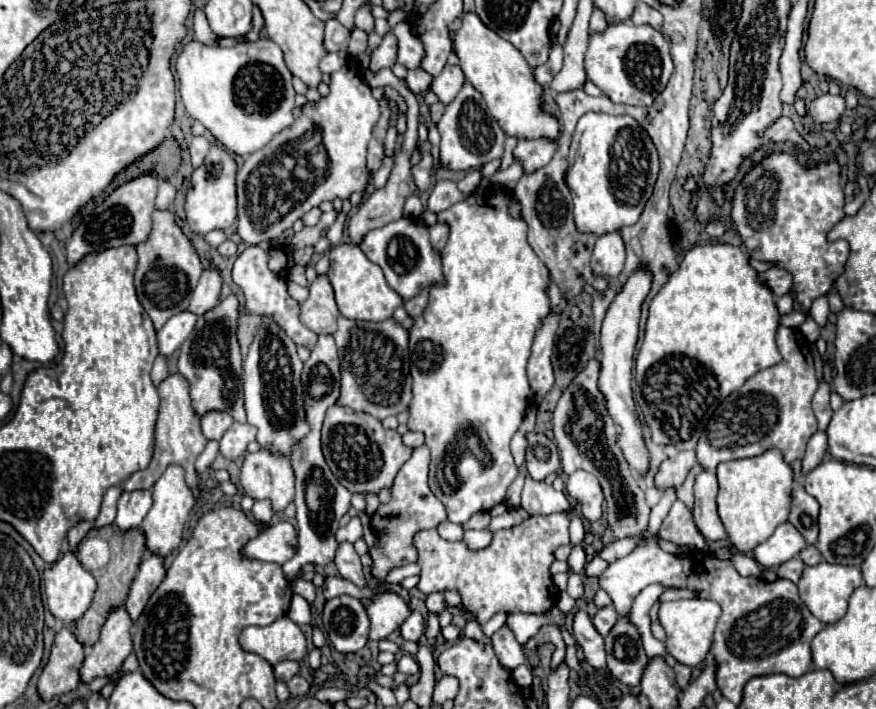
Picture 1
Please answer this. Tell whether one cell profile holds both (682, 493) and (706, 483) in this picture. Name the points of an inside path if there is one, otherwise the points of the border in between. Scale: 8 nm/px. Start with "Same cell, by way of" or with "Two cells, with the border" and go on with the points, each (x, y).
Two cells, with the border (692, 512), (695, 505), (695, 497), (693, 494), (695, 478), (697, 478), (698, 473), (701, 473), (703, 469)

